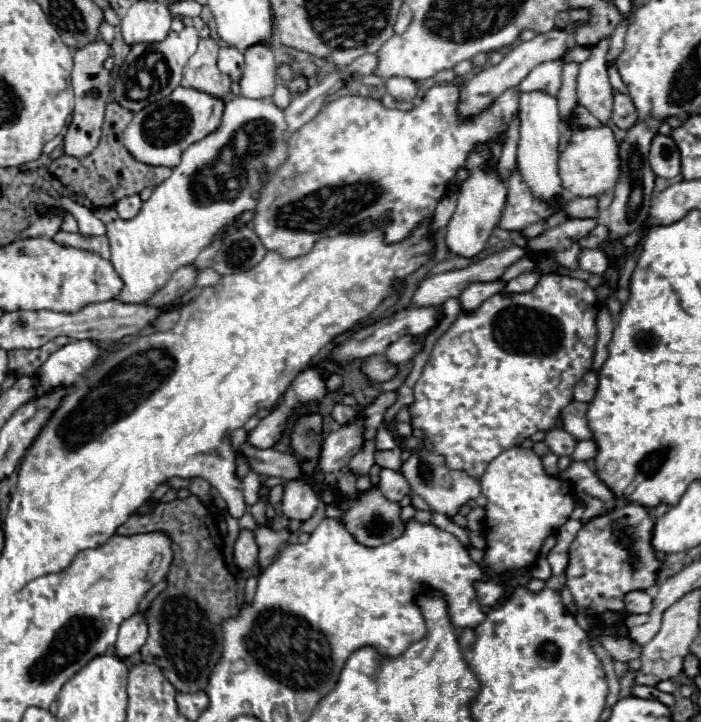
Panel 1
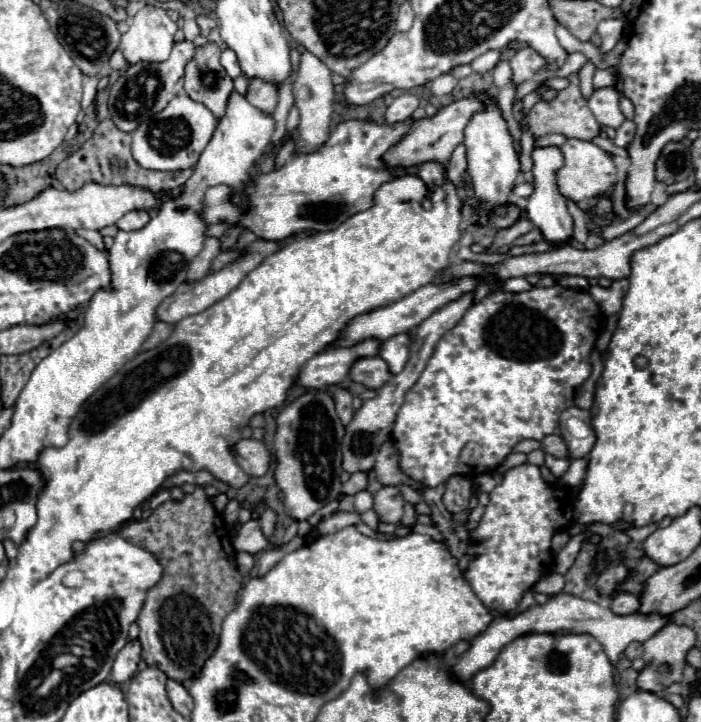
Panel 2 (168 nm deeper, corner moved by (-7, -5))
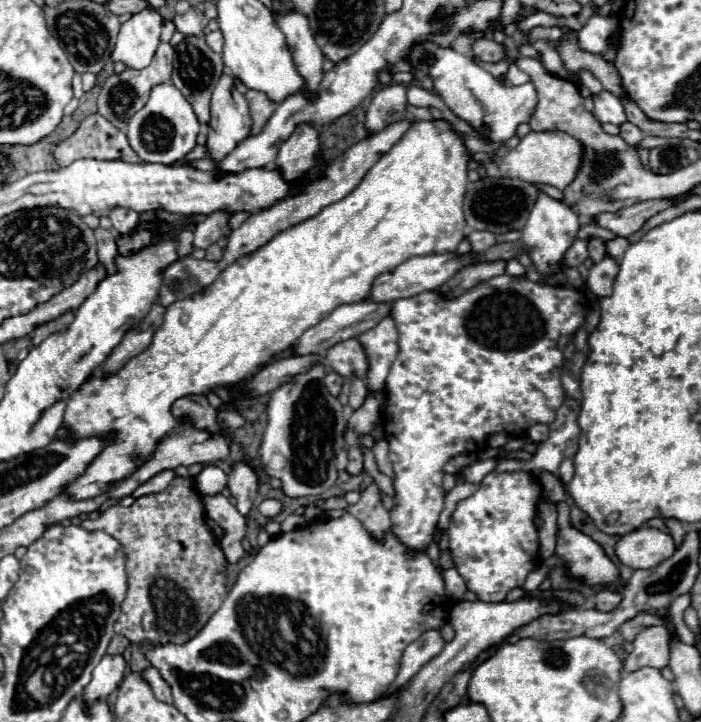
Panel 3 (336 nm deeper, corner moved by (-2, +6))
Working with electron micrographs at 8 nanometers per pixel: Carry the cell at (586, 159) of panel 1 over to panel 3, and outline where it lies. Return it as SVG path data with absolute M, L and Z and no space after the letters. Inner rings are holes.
M531 131L527 133L521 143L511 149L501 161L499 161L499 171L503 177L515 177L527 183L537 183L537 185L553 185L557 189L565 189L579 171L581 159L583 159L583 143L569 133L563 131Z

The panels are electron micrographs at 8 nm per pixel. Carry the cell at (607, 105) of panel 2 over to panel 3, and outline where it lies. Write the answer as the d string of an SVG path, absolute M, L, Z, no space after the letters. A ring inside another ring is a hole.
M601 91L597 95L591 95L593 103L595 103L595 117L601 123L613 123L613 125L621 125L625 121L625 111L623 105L619 101L619 97L615 97L609 91Z

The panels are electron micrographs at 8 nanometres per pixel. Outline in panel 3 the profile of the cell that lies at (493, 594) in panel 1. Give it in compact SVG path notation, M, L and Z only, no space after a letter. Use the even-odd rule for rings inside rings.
M491 471L475 495L457 503L449 525L449 549L467 589L481 601L505 601L507 593L521 587L525 577L541 563L535 527L541 491L539 481L525 471Z

